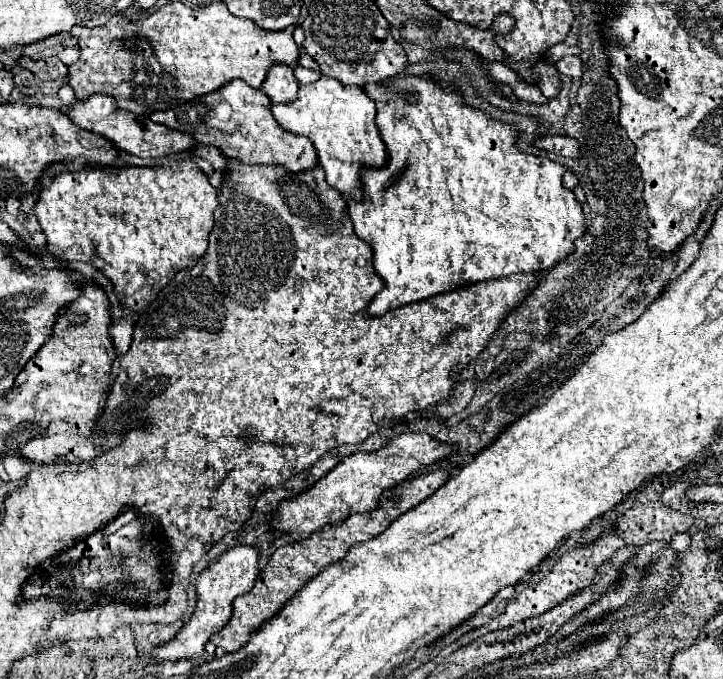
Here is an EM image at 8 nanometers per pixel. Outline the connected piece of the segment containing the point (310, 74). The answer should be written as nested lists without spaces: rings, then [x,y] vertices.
[[[294,66],[294,74],[296,74],[300,84],[310,84],[310,82],[316,82],[320,78],[320,72],[310,70],[310,68],[300,68],[300,66]]]

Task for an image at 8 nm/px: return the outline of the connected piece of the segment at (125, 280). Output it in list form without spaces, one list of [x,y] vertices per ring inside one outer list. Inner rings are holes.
[[[184,162],[184,164],[176,164],[174,168],[150,168],[150,166],[124,166],[120,170],[108,170],[108,168],[102,168],[102,166],[82,166],[80,170],[70,171],[66,170],[58,176],[52,178],[50,186],[40,190],[38,194],[38,200],[36,200],[36,206],[34,206],[34,214],[42,226],[42,232],[46,234],[48,238],[48,244],[46,244],[46,258],[48,254],[50,256],[56,256],[56,258],[62,258],[62,260],[80,260],[80,262],[92,262],[96,268],[100,268],[112,282],[114,282],[114,288],[118,292],[118,296],[122,298],[122,302],[128,306],[128,308],[134,308],[136,312],[142,312],[142,308],[156,298],[156,294],[170,282],[170,278],[178,272],[178,270],[184,270],[184,268],[190,268],[198,258],[202,258],[202,254],[206,254],[206,248],[208,248],[208,234],[214,226],[214,216],[212,212],[216,210],[218,202],[216,202],[216,188],[208,182],[208,176],[192,162]],[[136,274],[144,274],[146,276],[146,282],[144,286],[142,284],[136,284],[134,278]]]

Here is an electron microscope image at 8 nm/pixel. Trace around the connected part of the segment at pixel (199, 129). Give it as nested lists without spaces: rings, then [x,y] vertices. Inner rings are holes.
[[[232,80],[228,86],[222,86],[210,94],[200,96],[200,102],[186,102],[182,106],[164,110],[164,112],[154,112],[150,116],[150,120],[164,124],[168,128],[174,128],[178,132],[186,132],[196,136],[196,142],[202,144],[214,144],[216,148],[220,148],[224,152],[224,156],[228,158],[238,158],[244,164],[284,164],[288,170],[292,172],[300,172],[300,170],[308,170],[316,164],[316,154],[312,148],[312,142],[304,136],[294,136],[290,132],[286,132],[278,122],[274,122],[274,116],[270,114],[270,98],[256,88],[246,86],[246,82],[242,80]]]

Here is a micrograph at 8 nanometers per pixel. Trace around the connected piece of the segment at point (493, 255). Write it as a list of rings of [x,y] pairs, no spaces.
[[[402,74],[402,86],[366,84],[364,92],[376,102],[376,108],[378,108],[376,126],[378,126],[380,136],[382,136],[382,140],[386,144],[386,150],[388,150],[386,166],[364,168],[360,172],[362,202],[356,202],[354,198],[348,196],[348,212],[350,212],[350,218],[354,222],[354,230],[362,240],[366,240],[372,246],[372,250],[374,250],[374,270],[376,270],[376,274],[380,274],[380,278],[386,284],[384,290],[378,292],[378,296],[368,306],[366,312],[370,316],[382,316],[382,314],[386,314],[394,308],[404,306],[404,304],[420,302],[420,300],[432,298],[436,294],[442,294],[442,292],[448,292],[448,290],[454,290],[454,288],[460,288],[460,286],[466,286],[466,284],[474,284],[474,282],[480,282],[480,280],[504,278],[504,276],[510,276],[510,274],[516,274],[516,272],[544,272],[544,270],[550,270],[554,264],[558,264],[562,258],[566,258],[574,250],[572,248],[574,240],[584,234],[586,226],[584,226],[584,214],[582,214],[580,202],[576,200],[572,190],[564,188],[562,176],[564,176],[566,168],[562,164],[546,158],[546,156],[526,156],[518,148],[520,132],[516,130],[514,124],[496,120],[490,114],[482,112],[480,108],[468,106],[458,88],[442,86],[430,74],[422,74],[422,76]]]

